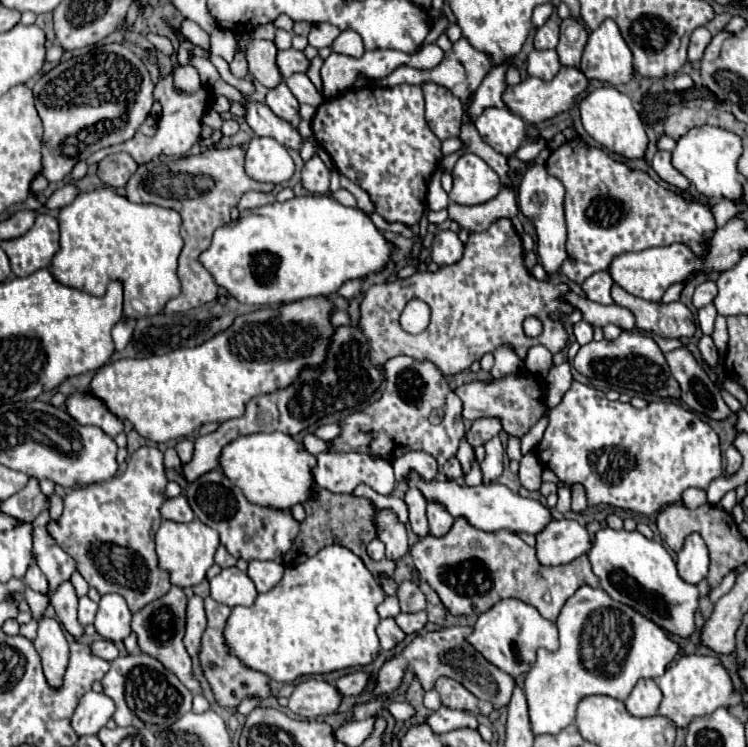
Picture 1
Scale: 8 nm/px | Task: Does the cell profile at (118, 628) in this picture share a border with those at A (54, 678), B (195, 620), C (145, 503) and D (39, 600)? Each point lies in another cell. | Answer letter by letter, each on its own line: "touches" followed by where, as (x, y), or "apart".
A: apart
B: apart
C: touches (122, 597)
D: apart

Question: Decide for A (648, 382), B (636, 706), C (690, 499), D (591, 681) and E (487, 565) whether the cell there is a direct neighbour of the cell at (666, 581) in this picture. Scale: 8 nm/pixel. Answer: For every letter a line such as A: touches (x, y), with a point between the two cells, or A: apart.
A: apart
B: apart
C: apart
D: touches (636, 611)
E: touches (593, 570)

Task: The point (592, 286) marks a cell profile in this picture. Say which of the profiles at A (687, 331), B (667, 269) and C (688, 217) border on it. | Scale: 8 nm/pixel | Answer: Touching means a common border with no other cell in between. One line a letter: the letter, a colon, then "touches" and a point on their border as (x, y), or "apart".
A: touches (612, 294)
B: touches (610, 276)
C: touches (591, 274)

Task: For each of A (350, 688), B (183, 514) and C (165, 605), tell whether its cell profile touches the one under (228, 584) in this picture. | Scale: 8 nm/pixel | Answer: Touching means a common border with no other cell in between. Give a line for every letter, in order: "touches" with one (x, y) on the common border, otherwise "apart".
A: apart
B: apart
C: apart

